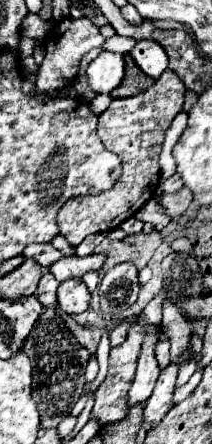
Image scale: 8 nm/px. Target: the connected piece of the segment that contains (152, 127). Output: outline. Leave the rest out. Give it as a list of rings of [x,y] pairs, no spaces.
[[[165,71],[153,87],[129,99],[113,99],[111,105],[99,115],[97,135],[107,151],[113,151],[121,159],[121,177],[111,187],[95,197],[69,199],[57,215],[61,235],[77,247],[91,233],[105,233],[117,229],[125,219],[133,217],[153,195],[159,185],[159,153],[165,141],[165,131],[171,121],[183,109],[185,85],[173,71]]]

